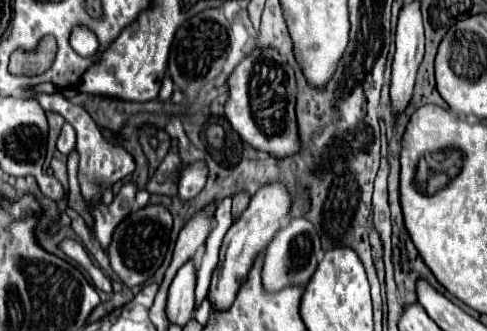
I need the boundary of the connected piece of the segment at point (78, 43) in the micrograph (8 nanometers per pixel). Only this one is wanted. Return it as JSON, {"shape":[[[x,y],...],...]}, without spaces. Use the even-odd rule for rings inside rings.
{"shape":[[[76,27],[72,31],[72,37],[70,37],[70,43],[72,43],[72,49],[80,57],[94,57],[98,51],[100,51],[98,38],[90,29],[84,29],[84,27]]]}

